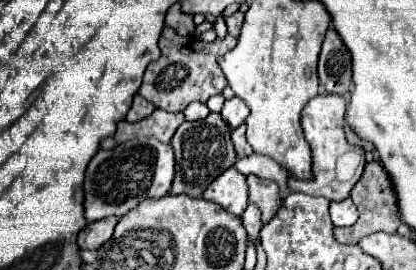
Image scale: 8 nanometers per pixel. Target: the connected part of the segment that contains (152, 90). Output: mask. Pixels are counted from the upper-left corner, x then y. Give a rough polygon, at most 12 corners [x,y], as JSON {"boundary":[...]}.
{"boundary":[[171,27],[137,93],[169,113],[221,93],[217,57],[235,39],[203,43]]}

